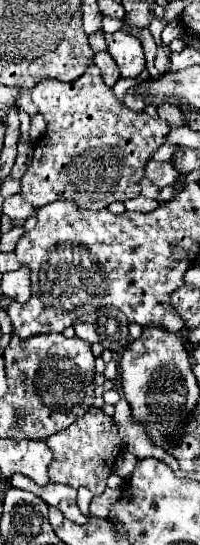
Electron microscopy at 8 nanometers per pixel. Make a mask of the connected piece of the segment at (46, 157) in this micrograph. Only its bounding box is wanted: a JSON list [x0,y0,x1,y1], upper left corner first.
[21,66,171,210]

